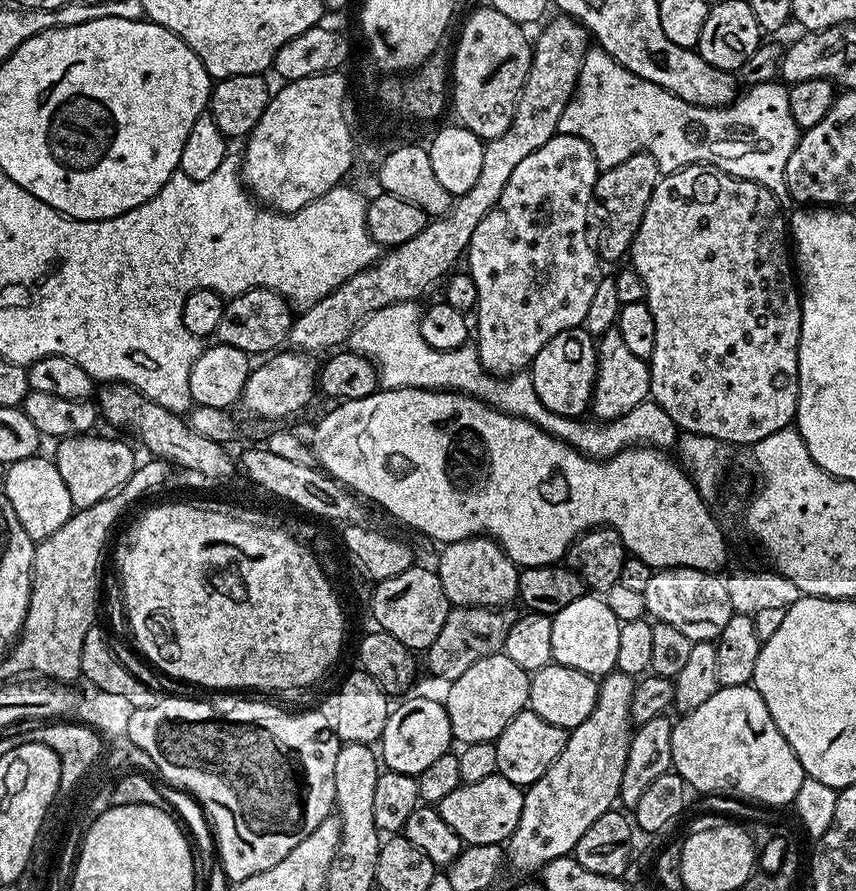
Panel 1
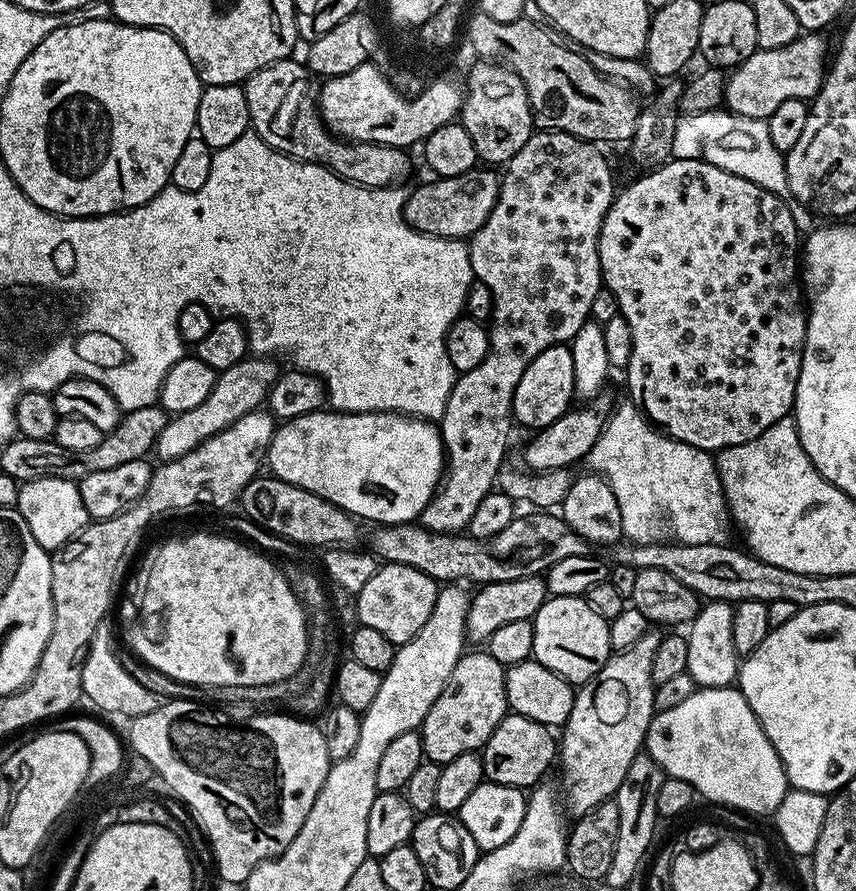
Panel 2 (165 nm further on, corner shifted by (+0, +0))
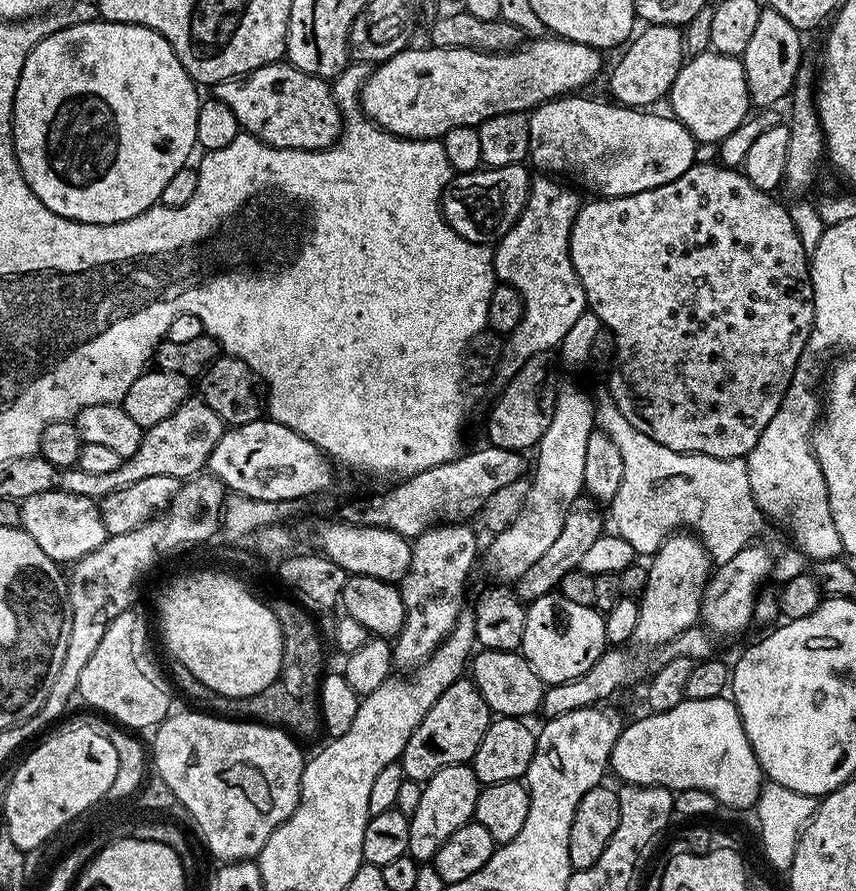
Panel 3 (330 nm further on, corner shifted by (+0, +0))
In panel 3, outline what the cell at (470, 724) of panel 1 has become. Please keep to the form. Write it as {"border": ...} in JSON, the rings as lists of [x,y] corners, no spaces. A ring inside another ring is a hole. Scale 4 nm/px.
{"border":[[[461,678],[446,686],[438,702],[426,710],[426,718],[418,722],[418,730],[410,734],[402,750],[398,763],[404,768],[405,777],[427,782],[446,766],[469,763],[478,746],[482,746],[482,738],[486,738],[486,730],[492,725],[493,719],[494,714],[486,706],[486,698],[482,698],[471,679]]]}

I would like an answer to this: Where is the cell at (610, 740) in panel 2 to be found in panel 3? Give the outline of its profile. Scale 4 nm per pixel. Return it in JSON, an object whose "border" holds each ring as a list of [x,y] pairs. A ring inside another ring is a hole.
{"border":[[[680,530],[666,537],[651,557],[648,584],[638,596],[638,626],[632,640],[645,648],[657,648],[670,642],[670,638],[678,638],[682,630],[693,627],[700,620],[700,603],[713,571],[714,565],[699,536]]]}

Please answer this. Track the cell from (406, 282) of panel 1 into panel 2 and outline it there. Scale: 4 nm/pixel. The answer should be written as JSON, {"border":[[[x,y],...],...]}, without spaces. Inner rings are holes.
{"border":[[[248,354],[243,360],[234,362],[234,366],[230,366],[225,372],[219,373],[214,382],[214,390],[206,394],[203,402],[194,406],[194,410],[177,412],[169,419],[156,439],[155,455],[160,455],[159,459],[164,462],[182,458],[188,451],[194,451],[198,445],[214,438],[214,434],[238,422],[238,418],[257,411],[265,403],[269,389],[281,374],[281,365],[276,364],[279,363],[267,356]]]}

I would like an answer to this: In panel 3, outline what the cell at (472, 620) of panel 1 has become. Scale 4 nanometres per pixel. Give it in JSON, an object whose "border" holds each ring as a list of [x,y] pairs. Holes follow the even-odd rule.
{"border":[[[582,494],[578,497],[566,518],[566,526],[562,526],[558,533],[558,539],[539,556],[538,562],[534,562],[530,570],[526,570],[526,574],[522,574],[520,580],[515,581],[514,591],[521,601],[531,602],[543,596],[553,595],[559,589],[562,578],[579,569],[582,557],[588,553],[591,544],[606,532],[604,520],[596,508],[599,508],[597,501],[591,496]]]}

